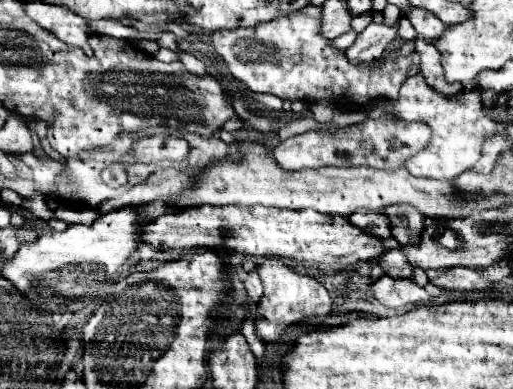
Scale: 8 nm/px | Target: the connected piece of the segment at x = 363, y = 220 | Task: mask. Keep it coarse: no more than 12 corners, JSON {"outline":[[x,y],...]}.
{"outline":[[353,212],[351,224],[379,236],[391,236],[389,222],[381,212]]}

